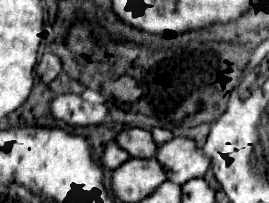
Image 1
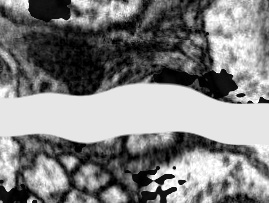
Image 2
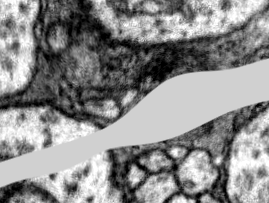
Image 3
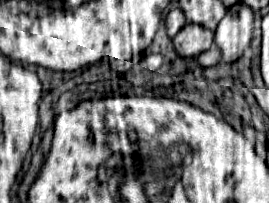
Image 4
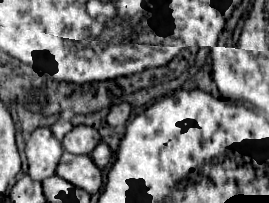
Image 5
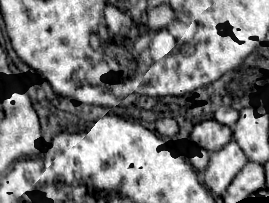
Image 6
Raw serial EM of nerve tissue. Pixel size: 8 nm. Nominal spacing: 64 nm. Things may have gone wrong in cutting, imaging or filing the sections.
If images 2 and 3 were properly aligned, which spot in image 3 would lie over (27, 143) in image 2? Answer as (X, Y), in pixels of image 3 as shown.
(212, 144)

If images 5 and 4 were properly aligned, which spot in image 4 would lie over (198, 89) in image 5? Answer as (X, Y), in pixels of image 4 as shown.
(58, 73)

